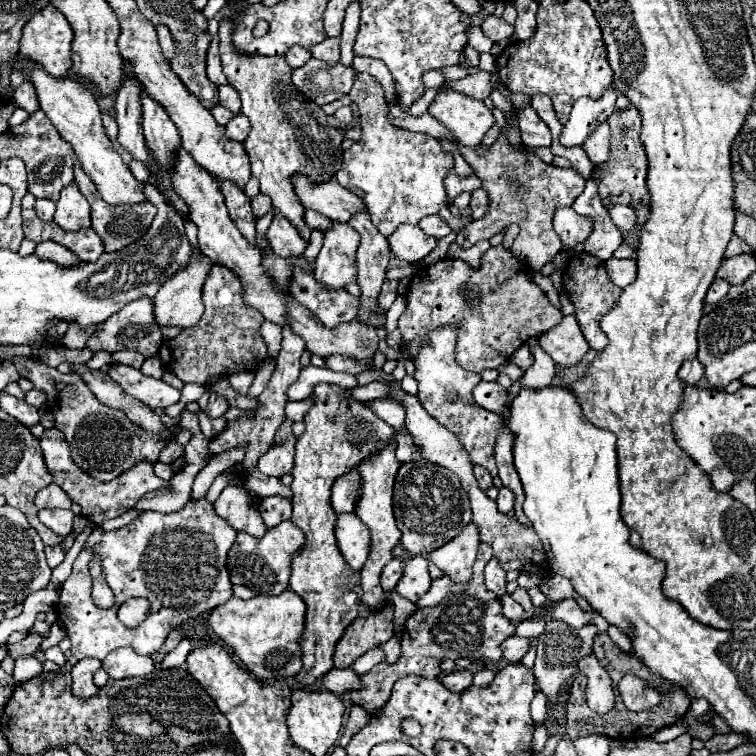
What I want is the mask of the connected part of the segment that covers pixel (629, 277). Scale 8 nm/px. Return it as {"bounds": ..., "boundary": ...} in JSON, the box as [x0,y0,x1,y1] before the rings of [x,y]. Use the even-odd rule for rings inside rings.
{"bounds":[606,258,638,288],"boundary":[[[610,258],[610,260],[606,260],[606,268],[608,268],[610,280],[620,288],[626,288],[628,284],[632,284],[636,280],[636,272],[638,272],[636,258],[626,258],[626,260]]]}

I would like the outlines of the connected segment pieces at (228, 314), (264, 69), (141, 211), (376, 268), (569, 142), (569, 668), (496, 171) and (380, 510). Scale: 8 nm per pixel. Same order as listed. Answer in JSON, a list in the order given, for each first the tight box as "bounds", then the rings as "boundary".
[{"bounds":[160,266,266,384],"boundary":[[[212,266],[202,286],[204,314],[194,326],[182,328],[172,340],[162,342],[160,360],[162,366],[174,372],[182,382],[206,384],[212,376],[232,376],[238,372],[252,372],[266,360],[266,344],[260,336],[264,318],[260,312],[248,308],[242,300],[240,278],[224,266]]]},{"bounds":[220,20,344,242],"boundary":[[[226,20],[220,22],[220,58],[222,58],[222,66],[224,66],[224,74],[228,78],[228,84],[234,86],[242,98],[242,114],[250,118],[252,122],[252,130],[248,134],[248,138],[244,140],[246,152],[250,156],[252,162],[252,176],[256,176],[260,180],[260,192],[272,198],[274,210],[280,212],[282,216],[286,216],[294,228],[300,232],[300,236],[304,236],[306,242],[310,242],[310,234],[312,230],[306,226],[304,222],[304,206],[300,202],[300,198],[296,196],[294,190],[294,182],[292,178],[302,174],[306,178],[312,180],[312,184],[320,184],[320,182],[330,182],[340,164],[342,164],[342,142],[344,142],[344,134],[338,128],[338,124],[324,114],[324,110],[308,100],[306,96],[300,94],[300,90],[292,84],[290,74],[292,70],[288,68],[284,56],[246,56],[234,50],[232,46],[232,32],[234,32],[234,22]]]},{"bounds":[74,162,156,252],"boundary":[[[74,162],[74,182],[78,184],[80,192],[90,202],[90,208],[92,208],[92,228],[104,240],[104,246],[106,246],[108,252],[116,252],[116,250],[120,250],[120,248],[136,242],[148,230],[150,222],[156,216],[156,206],[150,204],[150,202],[134,204],[134,206],[120,206],[120,208],[118,206],[112,208],[110,204],[104,204],[104,200],[100,200],[100,194],[96,192],[96,186],[86,176],[86,172],[80,168],[80,162]]]},{"bounds":[348,212,390,328],"boundary":[[[366,212],[356,214],[348,224],[362,238],[360,246],[358,246],[358,254],[356,254],[356,264],[358,264],[356,284],[360,286],[360,310],[358,310],[354,320],[362,322],[362,324],[368,324],[372,328],[382,328],[386,324],[386,314],[378,306],[378,296],[380,296],[380,288],[382,288],[384,278],[386,278],[386,266],[388,266],[388,260],[390,260],[390,246],[388,246],[388,240],[374,228],[374,224],[370,222],[370,216]]]},{"bounds":[560,88,616,146],"boundary":[[[608,88],[600,100],[580,98],[572,108],[572,118],[564,126],[560,142],[564,146],[580,146],[588,138],[592,128],[606,122],[608,116],[614,112],[616,96],[616,88]]]},{"bounds":[534,620,596,708],"boundary":[[[548,620],[546,630],[538,636],[536,644],[536,664],[534,664],[534,676],[538,688],[548,696],[550,708],[556,708],[558,696],[564,690],[566,682],[576,674],[578,670],[578,660],[592,654],[592,644],[596,638],[596,626],[586,624],[582,628],[572,628],[562,620]]]},{"bounds":[456,132,586,270],"boundary":[[[506,132],[500,134],[500,138],[490,150],[484,150],[482,146],[476,148],[464,148],[460,144],[456,146],[460,156],[482,180],[482,188],[488,190],[490,196],[490,212],[480,220],[472,220],[472,224],[468,224],[468,228],[456,236],[456,244],[466,250],[474,246],[478,240],[492,238],[506,226],[518,224],[520,234],[514,240],[512,254],[522,256],[532,270],[540,270],[542,266],[552,262],[562,248],[560,236],[552,228],[554,212],[556,208],[572,206],[574,200],[582,194],[586,180],[578,172],[574,172],[574,168],[558,168],[554,164],[542,162],[526,146],[512,148],[506,142]]]},{"bounds":[356,444,402,612],"boundary":[[[388,444],[388,448],[382,448],[376,456],[372,456],[372,460],[366,460],[364,464],[356,468],[362,474],[362,492],[360,492],[360,500],[356,506],[356,516],[370,528],[370,534],[372,534],[370,556],[360,572],[360,584],[364,590],[362,604],[366,604],[372,612],[378,612],[380,608],[388,604],[388,592],[380,584],[380,574],[382,574],[382,568],[394,558],[392,550],[400,542],[400,536],[402,536],[402,532],[396,526],[394,512],[392,512],[392,486],[394,486],[398,468],[400,468],[394,456],[394,450],[396,450],[396,444]]]}]

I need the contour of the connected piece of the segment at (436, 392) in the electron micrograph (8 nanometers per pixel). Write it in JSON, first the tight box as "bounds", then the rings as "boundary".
{"bounds":[414,326,502,476],"boundary":[[[442,326],[436,332],[424,336],[422,346],[414,356],[416,366],[414,378],[418,382],[418,398],[424,410],[440,424],[444,424],[448,430],[452,430],[458,442],[462,442],[472,464],[480,464],[488,468],[492,476],[496,476],[498,470],[494,462],[494,440],[496,432],[500,432],[502,420],[500,414],[492,414],[472,400],[472,390],[480,382],[480,374],[462,370],[454,360],[454,348],[456,348],[456,328],[452,326]]]}

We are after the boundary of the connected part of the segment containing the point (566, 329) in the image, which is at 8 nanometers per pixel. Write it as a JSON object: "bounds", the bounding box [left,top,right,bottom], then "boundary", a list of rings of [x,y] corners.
{"bounds":[540,314,588,366],"boundary":[[[574,314],[564,316],[560,324],[544,332],[540,336],[540,346],[558,366],[576,366],[588,352],[588,342]]]}

